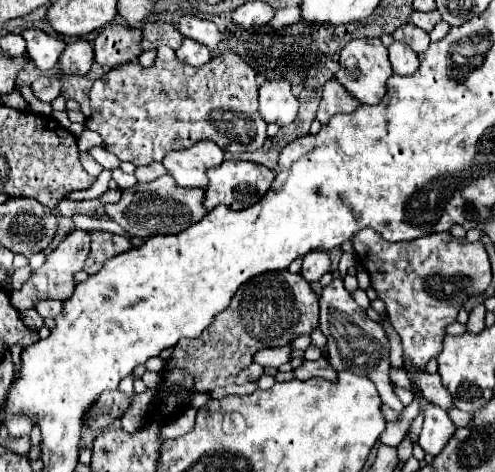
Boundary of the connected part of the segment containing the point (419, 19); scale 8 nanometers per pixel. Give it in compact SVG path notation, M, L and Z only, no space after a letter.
M431 10L431 12L413 12L413 14L411 14L411 22L413 22L415 26L419 26L421 30L425 30L425 32L431 32L433 26L435 26L439 20L441 20L441 14L439 14L437 10Z

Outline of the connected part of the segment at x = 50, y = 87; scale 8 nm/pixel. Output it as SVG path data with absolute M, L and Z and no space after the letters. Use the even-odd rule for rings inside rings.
M59 76L39 77L31 84L31 90L37 100L41 102L53 102L61 94L61 82Z

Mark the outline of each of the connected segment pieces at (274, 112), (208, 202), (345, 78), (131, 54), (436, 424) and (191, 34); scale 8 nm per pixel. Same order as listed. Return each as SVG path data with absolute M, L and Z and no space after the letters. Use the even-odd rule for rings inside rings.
M267 80L259 88L259 112L265 122L275 122L279 126L287 126L295 120L299 108L297 96L291 92L291 84L287 80Z
M225 160L221 166L207 170L207 178L209 178L209 184L205 188L205 200L203 200L203 206L207 210L213 210L219 204L229 206L231 210L245 210L245 208L257 204L267 194L269 186L275 178L275 172L261 164L253 164L253 162Z
M361 38L361 40L351 40L343 50L339 58L339 72L335 78L347 88L349 94L353 94L361 104L379 104L381 98L385 96L385 82L393 74L391 64L389 64L389 54L387 48L379 38Z
M107 24L93 42L95 62L101 66L121 66L141 54L141 30L123 24Z
M427 404L425 406L425 422L423 422L423 430L419 434L417 444L431 456L437 456L445 442L449 440L449 436L455 434L455 424L449 420L447 412L435 404Z
M185 14L179 18L177 22L177 30L185 36L185 38L193 38L197 42L203 42L205 46L209 46L211 50L219 44L221 40L221 32L217 30L217 26L207 20L207 18L199 18L199 16L191 16Z

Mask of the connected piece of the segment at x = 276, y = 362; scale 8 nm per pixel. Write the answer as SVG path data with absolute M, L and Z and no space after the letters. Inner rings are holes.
M283 346L279 350L261 350L259 354L255 354L255 362L261 364L261 366L275 366L275 368L279 368L281 364L291 360L291 354L293 354L291 346Z

